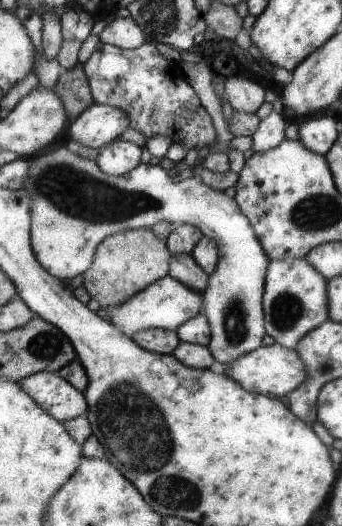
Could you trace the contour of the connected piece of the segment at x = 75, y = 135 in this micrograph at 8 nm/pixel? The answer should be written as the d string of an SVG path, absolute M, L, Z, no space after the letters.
M92 103L69 125L69 136L82 146L99 148L118 138L129 126L126 112L120 108Z

